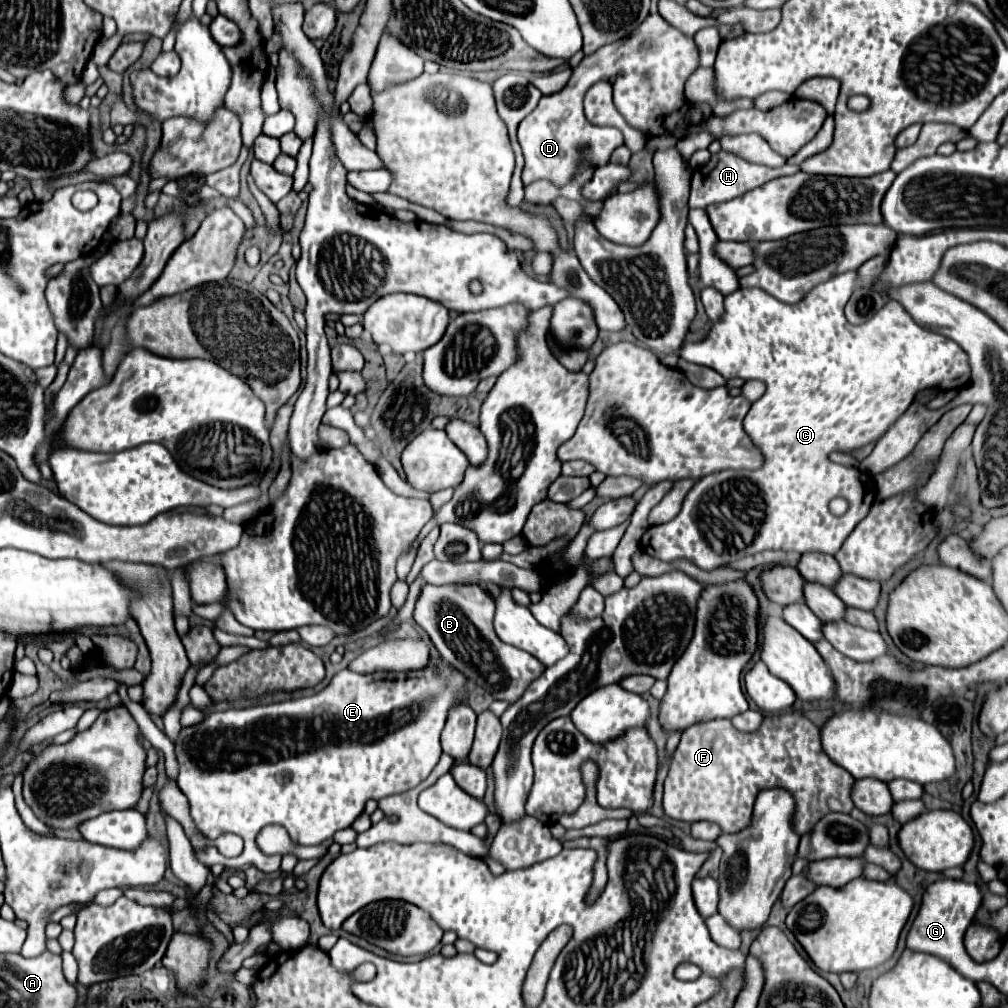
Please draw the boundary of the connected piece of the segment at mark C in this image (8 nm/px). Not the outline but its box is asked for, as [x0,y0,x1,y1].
[642,271,970,571]

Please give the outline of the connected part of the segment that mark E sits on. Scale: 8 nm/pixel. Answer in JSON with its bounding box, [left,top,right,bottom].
[174,661,466,873]

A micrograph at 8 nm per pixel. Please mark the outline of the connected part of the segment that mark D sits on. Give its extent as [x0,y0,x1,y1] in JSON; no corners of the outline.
[518,13,698,187]

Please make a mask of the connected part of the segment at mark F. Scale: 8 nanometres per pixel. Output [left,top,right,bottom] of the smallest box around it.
[664,711,856,835]

